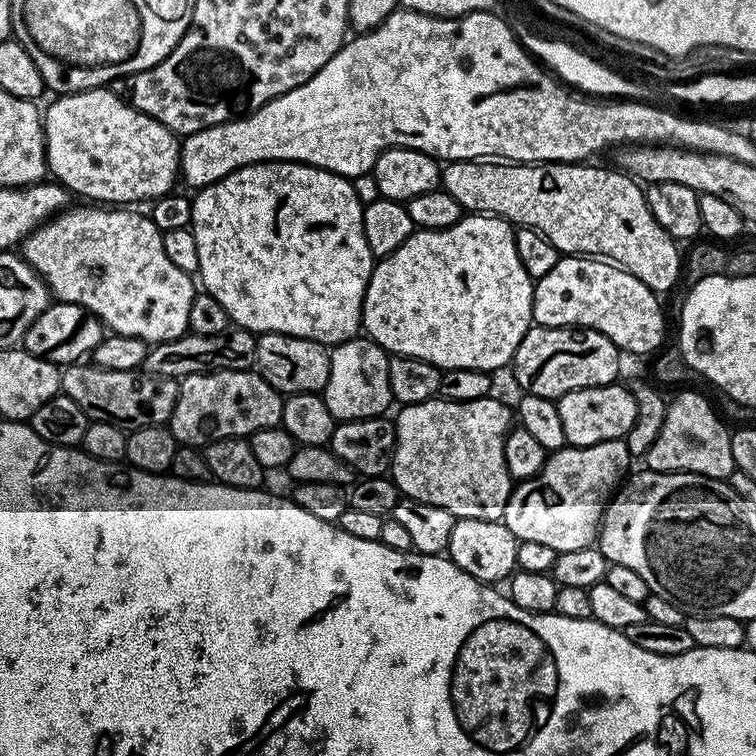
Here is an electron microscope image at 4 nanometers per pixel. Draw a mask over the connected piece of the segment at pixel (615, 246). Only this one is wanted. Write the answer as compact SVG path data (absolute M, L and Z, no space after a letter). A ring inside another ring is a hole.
M457 160L442 168L442 188L449 192L469 213L501 216L503 220L522 228L535 228L562 254L575 254L589 258L607 258L638 278L650 291L663 294L682 276L682 252L671 234L662 230L650 214L644 197L645 189L623 171L611 172L608 168L591 168L588 162L481 162Z

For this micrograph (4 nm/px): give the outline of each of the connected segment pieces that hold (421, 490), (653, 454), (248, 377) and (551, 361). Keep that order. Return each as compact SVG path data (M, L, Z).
M489 394L471 400L470 402L454 402L453 400L445 400L437 398L427 400L426 402L418 402L417 404L405 404L399 409L400 413L394 416L396 425L396 449L394 450L394 458L392 459L392 467L390 469L390 479L396 483L397 488L407 499L417 500L418 502L426 502L430 506L442 506L442 510L450 510L450 514L461 520L499 520L503 521L504 511L508 505L508 499L514 487L512 476L506 470L506 450L504 443L508 437L509 428L514 424L514 412L507 408L500 400L495 400L495 395Z
M684 392L668 404L666 422L662 422L662 430L658 430L654 446L650 446L646 463L650 472L693 472L715 480L731 477L736 468L729 429L724 429L711 402L696 392Z
M222 370L221 372L199 372L190 374L180 380L178 402L174 406L174 414L170 427L174 438L184 446L203 446L214 442L218 438L231 436L250 437L263 428L275 428L282 418L284 396L270 386L255 370L243 372L242 370Z
M533 326L512 356L510 372L529 396L556 400L568 392L617 383L622 353L606 334L593 328L541 328Z

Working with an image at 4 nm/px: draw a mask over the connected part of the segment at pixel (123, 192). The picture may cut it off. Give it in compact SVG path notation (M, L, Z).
M107 87L89 88L86 92L70 92L60 94L55 97L56 101L42 112L44 122L44 151L48 158L48 172L51 173L59 183L63 184L68 189L69 193L80 196L89 196L89 201L103 202L108 206L136 206L139 200L151 202L165 196L170 191L177 187L178 177L180 176L180 146L181 141L178 139L177 133L172 132L166 126L159 124L154 118L150 118L146 114L142 114L137 108L132 107L127 99L119 100L114 93L108 92Z

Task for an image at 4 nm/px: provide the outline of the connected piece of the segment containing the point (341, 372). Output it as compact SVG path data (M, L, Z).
M367 338L347 340L331 349L330 378L322 395L330 414L334 414L337 422L384 416L387 408L393 407L388 357L389 353Z

